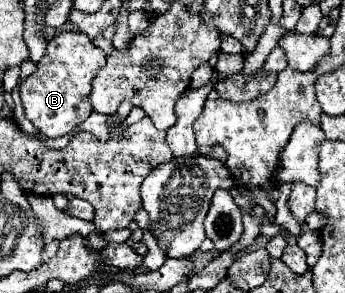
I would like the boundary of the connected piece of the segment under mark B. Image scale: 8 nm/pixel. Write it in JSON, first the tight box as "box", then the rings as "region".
{"box":[19,32,107,138],"region":[[[61,32],[51,38],[45,58],[41,58],[37,70],[19,86],[25,116],[31,120],[37,132],[45,134],[47,138],[57,138],[89,118],[93,112],[89,104],[89,88],[93,76],[97,76],[97,72],[105,66],[105,60],[107,54],[99,50],[83,32]]]}

